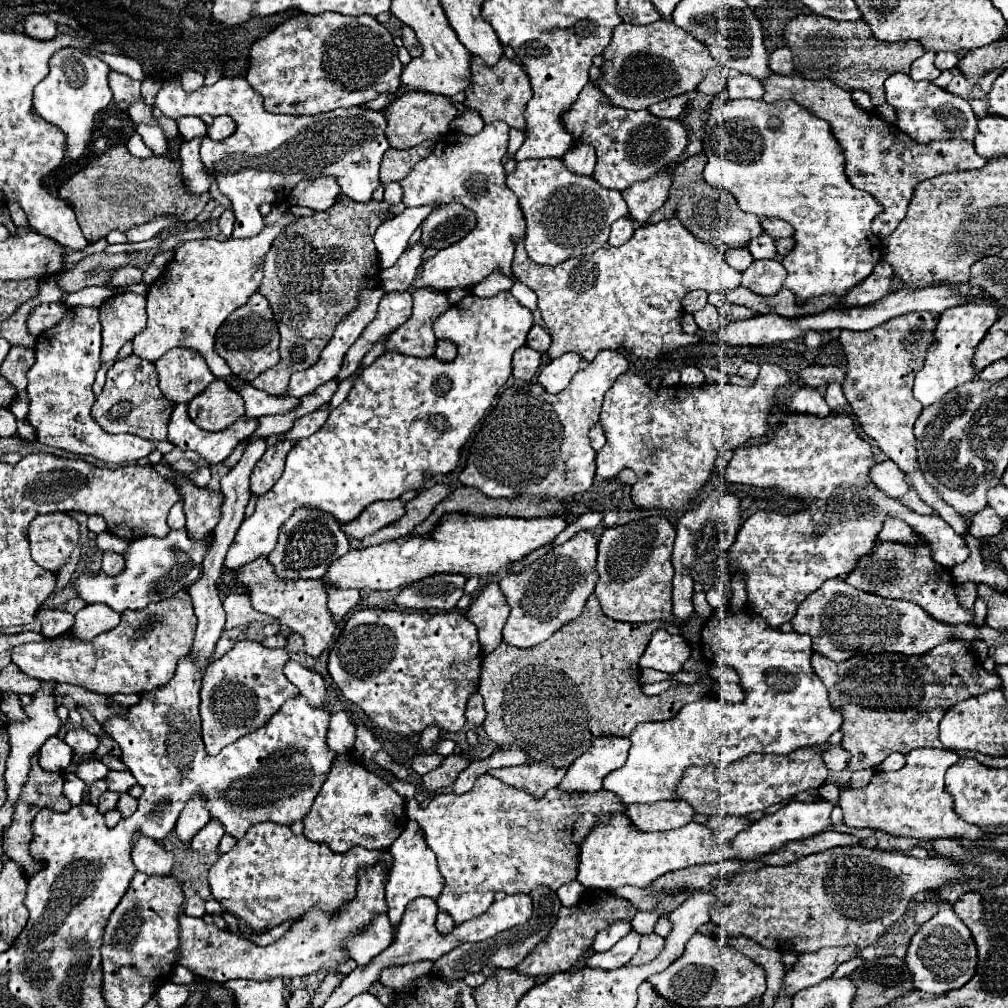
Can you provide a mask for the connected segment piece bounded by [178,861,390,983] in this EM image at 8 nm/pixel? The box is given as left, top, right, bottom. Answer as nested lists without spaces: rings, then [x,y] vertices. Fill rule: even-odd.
[[[380,861],[372,867],[358,869],[358,885],[356,897],[342,905],[338,911],[322,911],[310,909],[302,919],[298,919],[282,939],[272,945],[258,947],[252,941],[238,937],[234,933],[218,929],[214,923],[204,923],[202,919],[194,919],[188,915],[180,915],[180,957],[178,965],[190,967],[194,975],[224,983],[230,979],[254,979],[254,981],[268,981],[274,977],[292,979],[292,977],[306,977],[318,971],[336,971],[342,963],[350,959],[346,949],[346,937],[358,935],[366,931],[372,919],[380,913],[388,911],[384,889],[388,883],[390,869]]]

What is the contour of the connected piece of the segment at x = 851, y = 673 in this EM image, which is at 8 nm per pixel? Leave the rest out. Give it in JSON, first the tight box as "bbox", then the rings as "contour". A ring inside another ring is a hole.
{"bbox":[812,641,1002,771],"contour":[[[962,641],[942,643],[922,657],[880,653],[834,663],[814,653],[812,667],[826,685],[832,707],[844,717],[842,745],[852,753],[850,771],[876,769],[894,751],[906,755],[918,747],[942,749],[938,723],[944,709],[940,705],[946,705],[948,711],[958,701],[1002,687],[1000,677],[988,673],[976,659],[972,643]]]}

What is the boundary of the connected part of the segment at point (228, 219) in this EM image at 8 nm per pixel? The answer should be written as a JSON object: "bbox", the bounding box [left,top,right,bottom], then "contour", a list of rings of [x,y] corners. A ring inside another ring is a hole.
{"bbox":[218,209,234,237],"contour":[[[226,209],[220,219],[218,219],[218,225],[220,225],[220,233],[224,237],[232,237],[232,229],[234,229],[234,211],[232,209]]]}

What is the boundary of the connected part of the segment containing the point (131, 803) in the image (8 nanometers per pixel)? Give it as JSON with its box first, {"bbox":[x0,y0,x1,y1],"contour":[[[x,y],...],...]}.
{"bbox":[116,793,138,817],"contour":[[[124,793],[124,795],[120,797],[116,809],[122,813],[122,817],[130,817],[130,815],[136,811],[136,807],[138,807],[138,801],[136,801],[134,797],[130,797],[128,793]]]}

